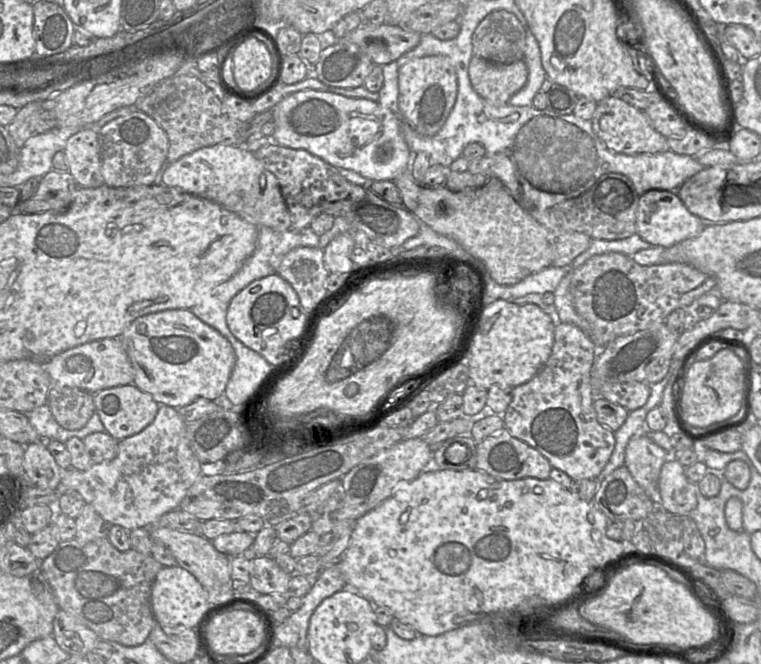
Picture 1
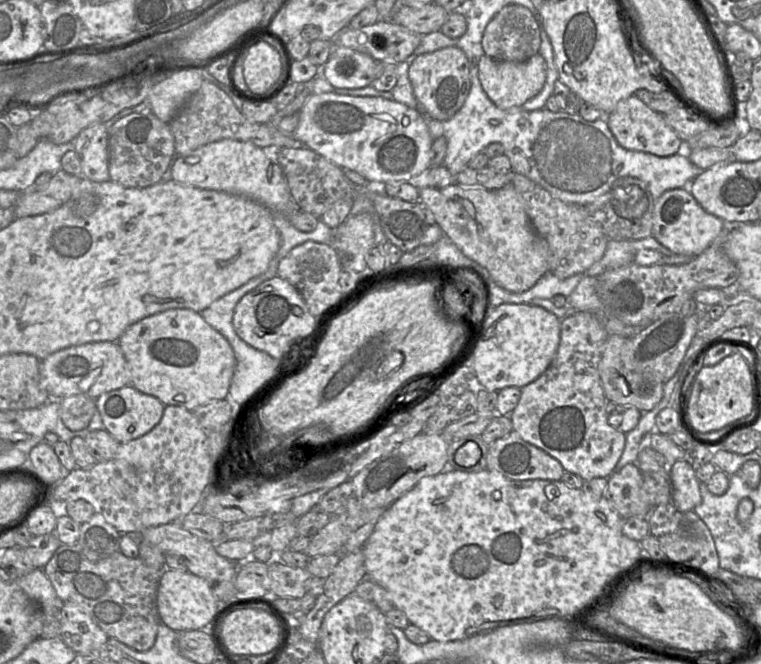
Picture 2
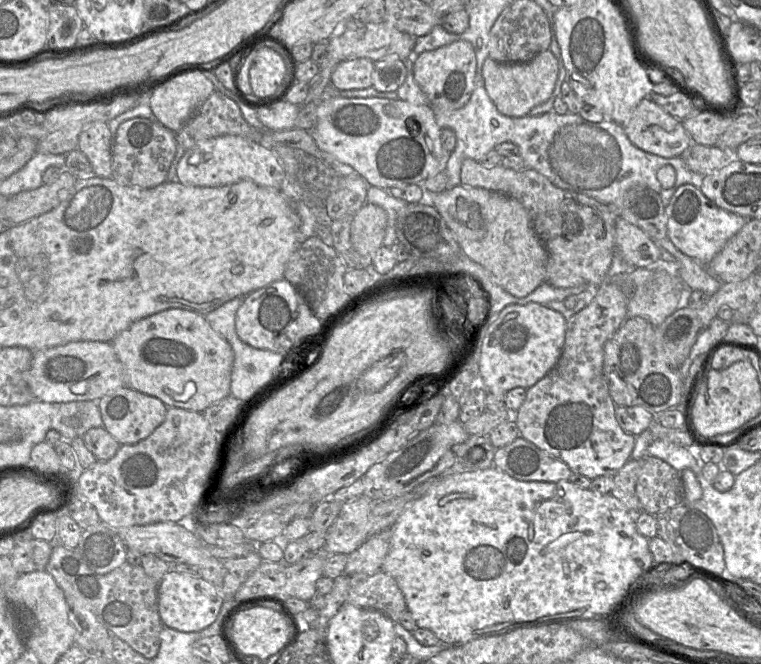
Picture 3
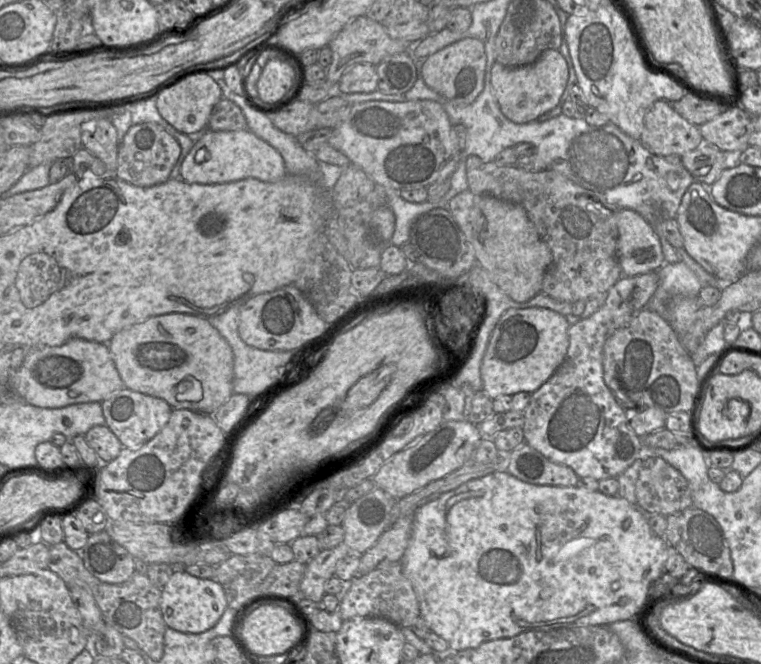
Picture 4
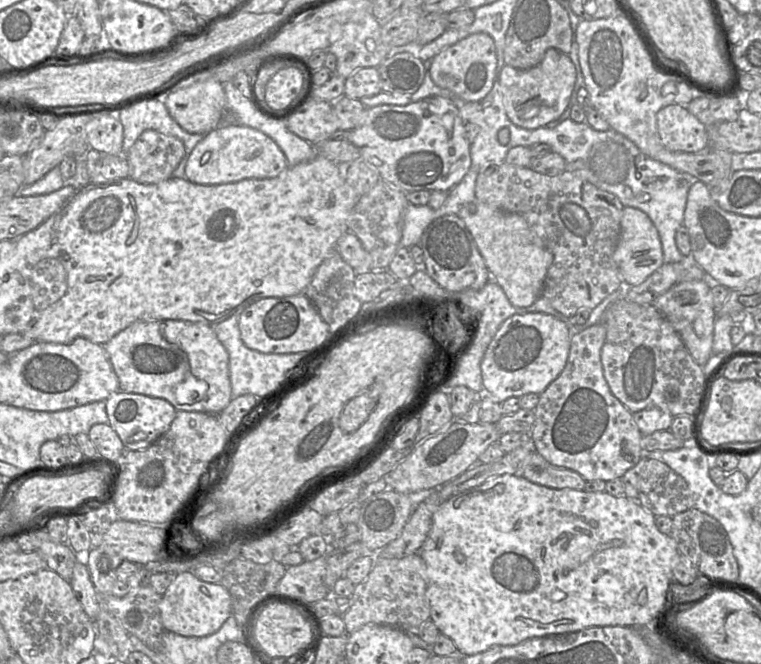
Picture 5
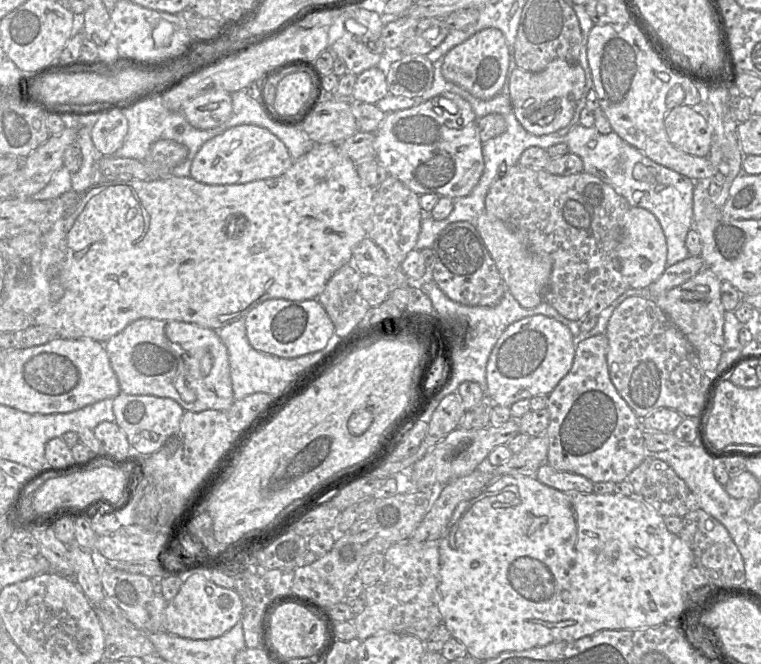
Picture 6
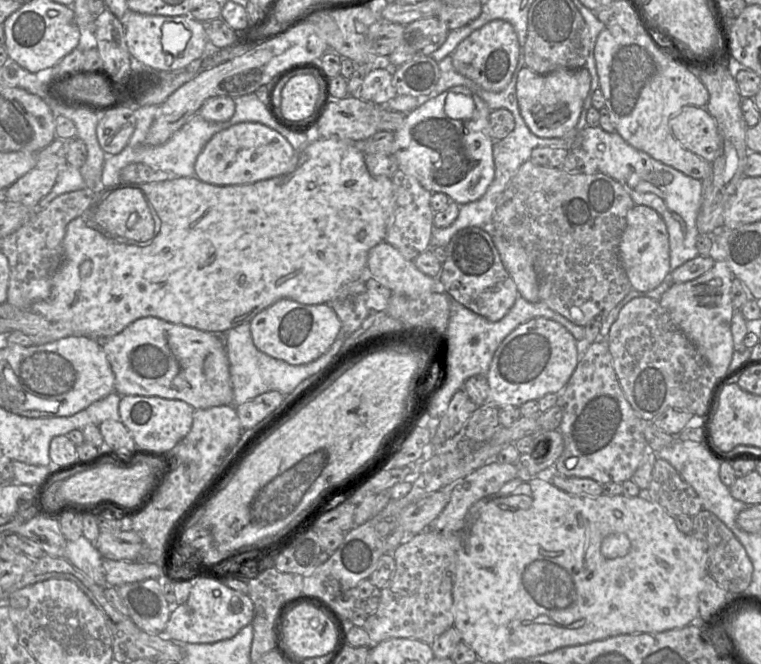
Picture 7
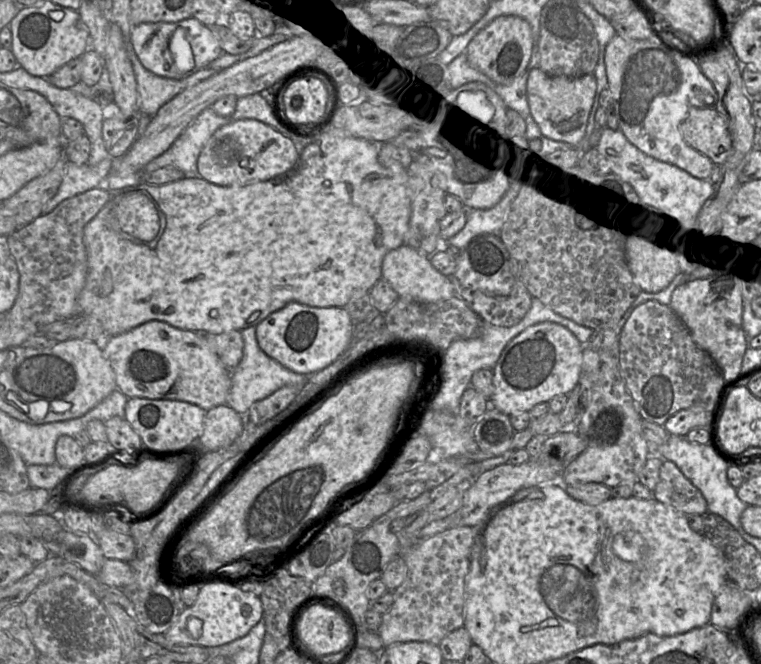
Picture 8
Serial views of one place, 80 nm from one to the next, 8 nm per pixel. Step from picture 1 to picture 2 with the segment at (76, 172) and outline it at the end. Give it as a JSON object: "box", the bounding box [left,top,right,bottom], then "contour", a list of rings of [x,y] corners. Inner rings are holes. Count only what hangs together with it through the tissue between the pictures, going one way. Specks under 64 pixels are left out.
{"box":[72,124,110,182],"contour":[[[94,124],[83,129],[72,143],[78,154],[82,177],[93,182],[110,180],[108,170],[108,128],[105,124]]]}

